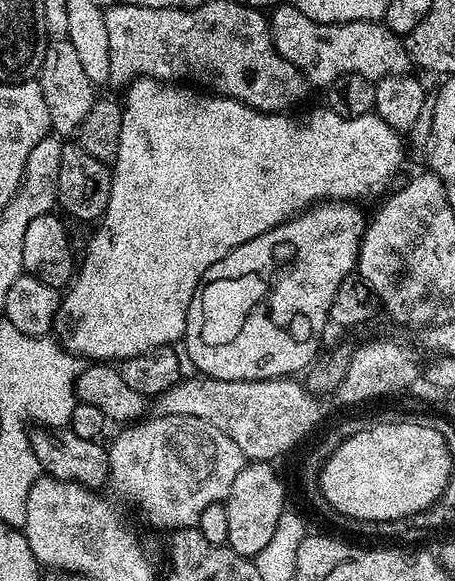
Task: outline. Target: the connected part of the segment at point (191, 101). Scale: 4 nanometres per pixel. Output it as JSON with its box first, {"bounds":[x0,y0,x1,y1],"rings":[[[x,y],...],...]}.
{"bounds":[53,76,403,362],"rings":[[[140,76],[133,83],[126,85],[125,92],[127,97],[122,97],[121,100],[121,147],[117,150],[111,174],[109,206],[98,221],[99,229],[92,234],[91,241],[87,244],[87,253],[78,261],[77,275],[62,293],[53,329],[58,343],[74,356],[87,362],[122,362],[137,354],[151,352],[155,348],[174,345],[174,340],[182,341],[187,331],[187,311],[191,299],[203,283],[205,270],[209,270],[213,262],[225,258],[225,254],[229,254],[237,246],[265,234],[265,230],[273,230],[273,226],[277,226],[281,221],[290,220],[292,216],[298,216],[300,212],[305,212],[320,202],[363,202],[359,200],[367,200],[370,196],[382,197],[388,191],[387,183],[394,178],[395,171],[403,164],[403,140],[399,137],[402,135],[374,114],[346,116],[333,112],[326,106],[315,108],[312,112],[303,112],[300,116],[291,116],[295,114],[287,112],[262,112],[234,100],[232,96],[208,94],[179,82],[154,80],[152,76]]]}

